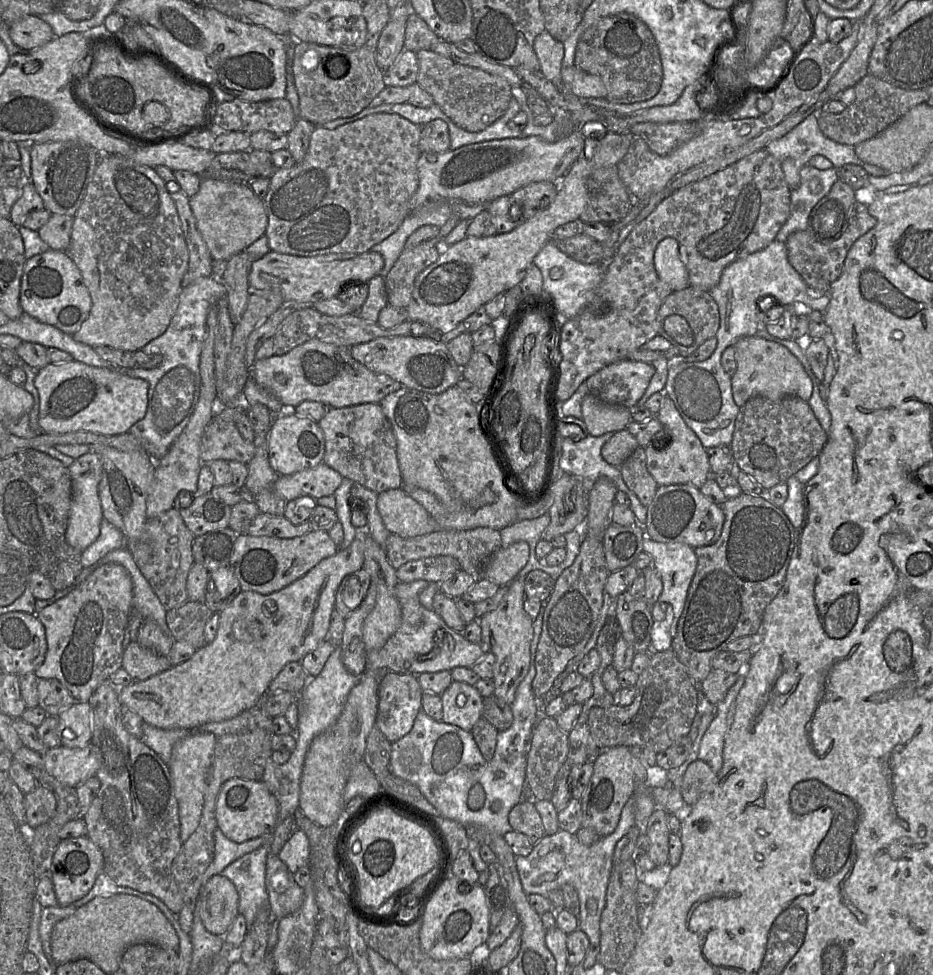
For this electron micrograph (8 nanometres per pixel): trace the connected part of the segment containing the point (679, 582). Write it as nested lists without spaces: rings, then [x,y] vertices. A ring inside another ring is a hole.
[[[645,536],[643,551],[652,557],[652,566],[661,576],[663,583],[663,589],[658,600],[651,606],[653,621],[664,623],[671,636],[674,637],[685,606],[688,589],[697,568],[695,550],[685,543],[657,542]]]

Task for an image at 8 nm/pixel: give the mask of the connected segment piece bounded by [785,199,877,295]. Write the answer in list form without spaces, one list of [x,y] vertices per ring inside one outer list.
[[[859,199],[851,209],[851,216],[846,230],[837,240],[823,244],[816,241],[807,230],[791,233],[785,241],[788,261],[809,288],[823,295],[830,294],[831,284],[841,275],[844,261],[850,248],[859,237],[876,224],[877,220],[869,214],[866,200]]]

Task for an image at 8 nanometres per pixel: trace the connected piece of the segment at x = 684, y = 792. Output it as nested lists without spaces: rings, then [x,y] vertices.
[[[697,759],[687,767],[683,775],[680,789],[682,798],[686,804],[693,805],[716,781],[717,773],[706,762]]]

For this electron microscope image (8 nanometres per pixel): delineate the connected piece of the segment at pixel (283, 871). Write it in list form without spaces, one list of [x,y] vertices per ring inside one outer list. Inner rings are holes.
[[[278,855],[267,856],[265,886],[271,913],[276,919],[281,919],[301,907],[304,889],[295,882],[293,873]]]

